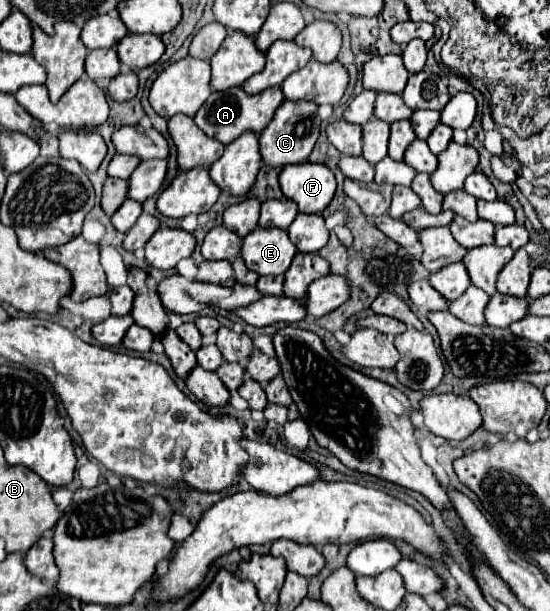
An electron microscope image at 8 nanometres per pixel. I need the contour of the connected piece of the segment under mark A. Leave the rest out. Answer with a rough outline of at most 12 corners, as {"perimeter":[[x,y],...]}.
{"perimeter":[[279,86],[213,92],[195,124],[223,144],[259,134],[285,100]]}

